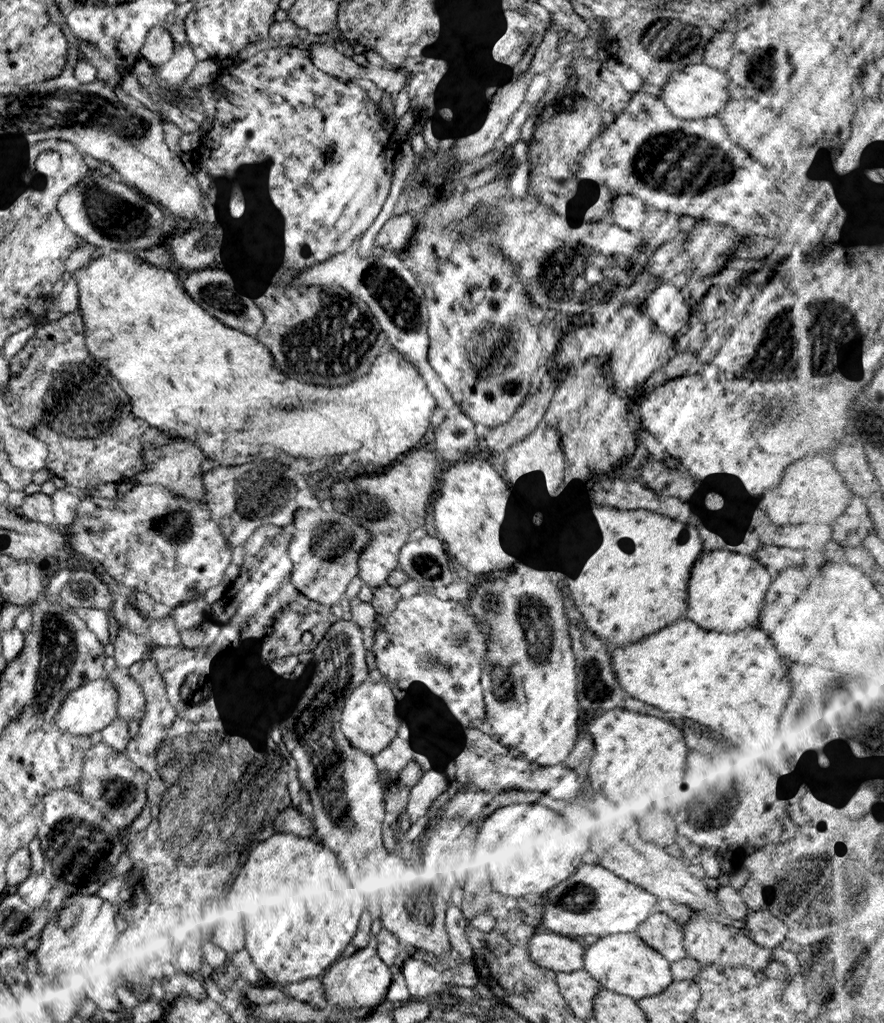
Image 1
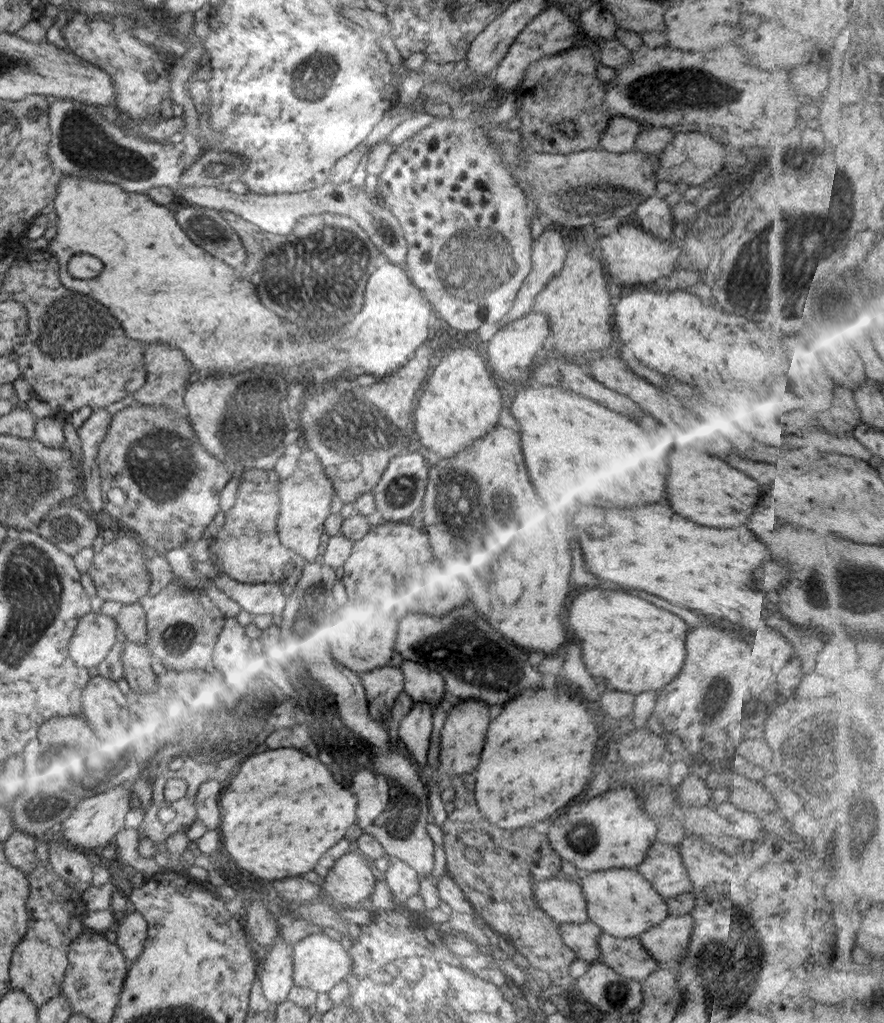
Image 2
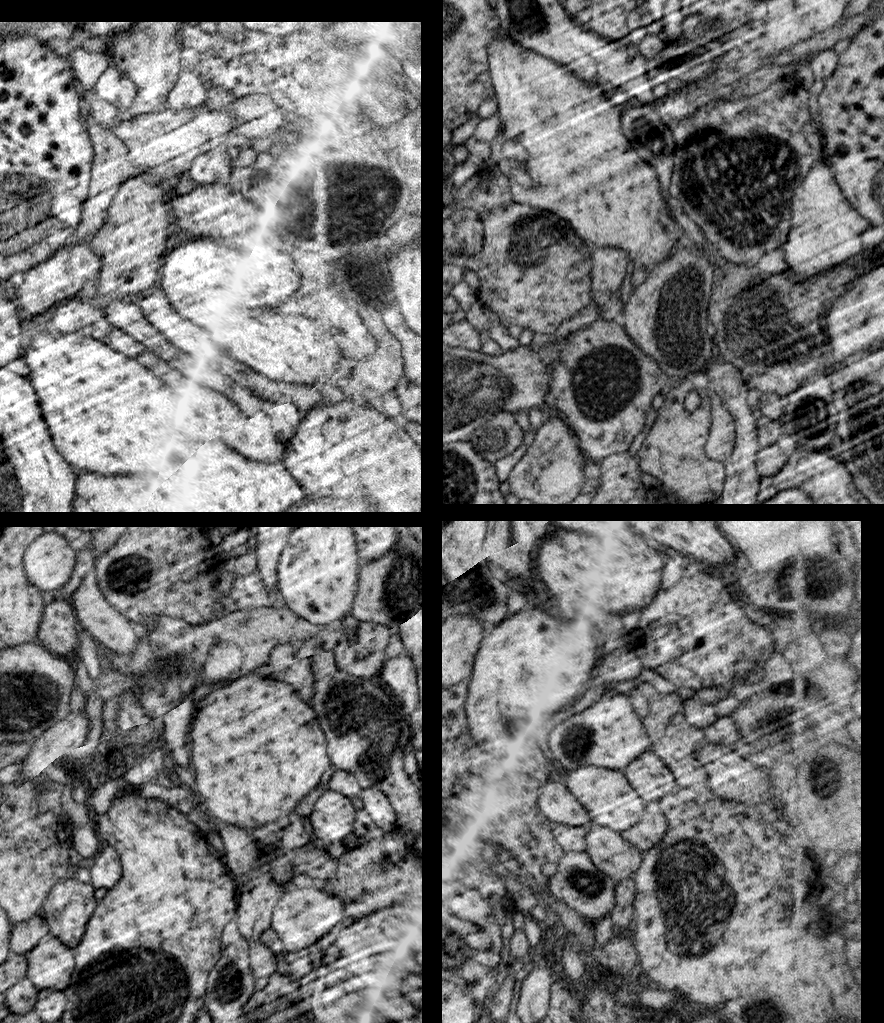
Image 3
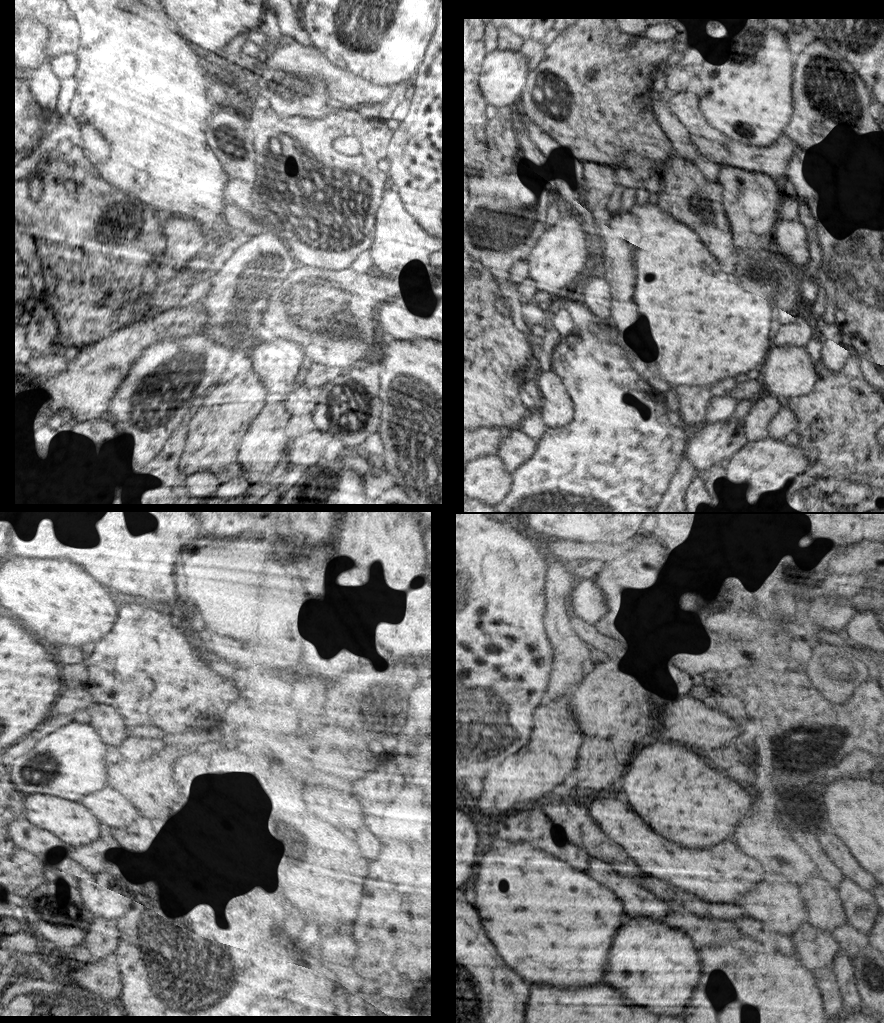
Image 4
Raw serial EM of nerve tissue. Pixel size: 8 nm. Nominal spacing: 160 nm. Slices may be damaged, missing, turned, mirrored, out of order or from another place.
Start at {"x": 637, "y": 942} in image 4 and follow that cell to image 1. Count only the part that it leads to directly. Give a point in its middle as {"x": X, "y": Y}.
{"x": 726, "y": 591}

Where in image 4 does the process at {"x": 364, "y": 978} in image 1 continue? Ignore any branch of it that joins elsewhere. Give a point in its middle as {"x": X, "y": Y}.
{"x": 787, "y": 372}

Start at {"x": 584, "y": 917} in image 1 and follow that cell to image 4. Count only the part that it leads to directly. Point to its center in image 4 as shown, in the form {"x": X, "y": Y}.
{"x": 68, "y": 763}

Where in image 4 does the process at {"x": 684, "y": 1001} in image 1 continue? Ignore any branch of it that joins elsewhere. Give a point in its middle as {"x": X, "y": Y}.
{"x": 97, "y": 857}

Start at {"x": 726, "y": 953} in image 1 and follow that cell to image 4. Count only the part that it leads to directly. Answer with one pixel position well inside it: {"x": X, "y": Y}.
{"x": 147, "y": 786}

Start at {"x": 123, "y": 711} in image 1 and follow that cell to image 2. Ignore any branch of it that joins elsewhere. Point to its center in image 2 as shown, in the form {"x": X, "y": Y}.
{"x": 136, "y": 658}

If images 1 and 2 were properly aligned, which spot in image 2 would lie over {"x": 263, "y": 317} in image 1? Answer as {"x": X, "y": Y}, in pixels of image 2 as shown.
{"x": 251, "y": 249}

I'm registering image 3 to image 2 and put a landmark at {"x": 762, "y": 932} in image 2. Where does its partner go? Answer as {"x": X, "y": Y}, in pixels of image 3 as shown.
{"x": 718, "y": 881}

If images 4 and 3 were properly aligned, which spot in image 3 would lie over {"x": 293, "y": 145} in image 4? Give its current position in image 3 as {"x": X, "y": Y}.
{"x": 706, "y": 118}

